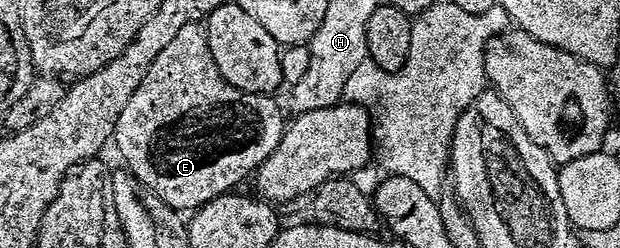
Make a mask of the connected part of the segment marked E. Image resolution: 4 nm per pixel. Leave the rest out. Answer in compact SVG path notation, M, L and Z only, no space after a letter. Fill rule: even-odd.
M196 22L189 26L181 26L181 31L173 37L173 42L169 42L161 54L157 54L157 58L153 58L151 65L147 67L145 78L141 78L141 86L137 86L137 90L133 90L133 98L129 98L129 102L125 102L125 110L121 110L121 118L117 118L117 126L113 137L113 144L119 147L119 152L123 155L123 160L128 169L133 173L134 179L146 191L152 192L157 198L161 198L171 208L178 210L194 210L205 202L209 202L218 196L226 196L235 188L243 179L250 177L255 169L259 167L261 162L265 162L265 158L269 158L269 154L273 154L273 150L277 146L277 142L283 136L285 127L285 119L279 110L279 104L275 101L276 97L271 94L260 94L257 92L243 92L240 88L234 88L228 80L223 77L221 70L217 70L217 62L213 62L213 54L209 50L209 42L207 41L207 30L202 23Z

